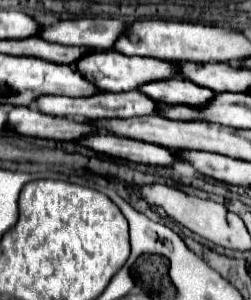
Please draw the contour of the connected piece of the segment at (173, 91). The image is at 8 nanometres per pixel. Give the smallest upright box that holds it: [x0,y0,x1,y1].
[137,77,213,107]

